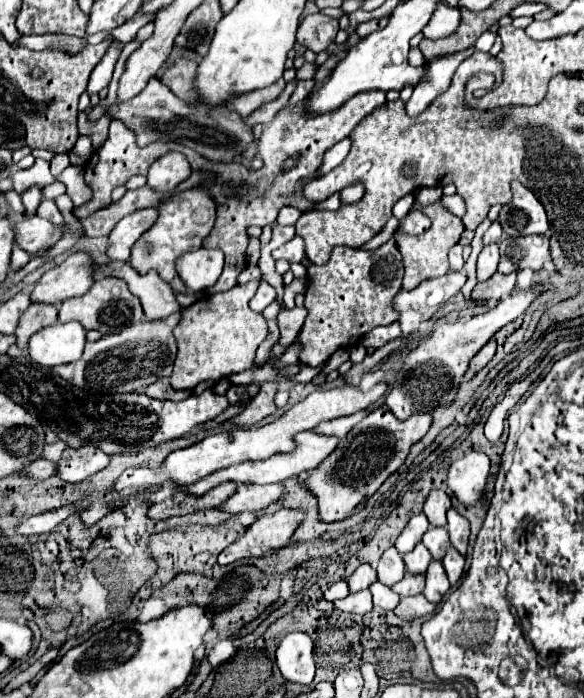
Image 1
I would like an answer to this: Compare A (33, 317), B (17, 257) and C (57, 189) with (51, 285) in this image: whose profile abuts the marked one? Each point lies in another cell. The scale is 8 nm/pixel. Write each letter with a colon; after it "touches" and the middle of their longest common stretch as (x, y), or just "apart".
A: touches (45, 303)
B: apart
C: apart

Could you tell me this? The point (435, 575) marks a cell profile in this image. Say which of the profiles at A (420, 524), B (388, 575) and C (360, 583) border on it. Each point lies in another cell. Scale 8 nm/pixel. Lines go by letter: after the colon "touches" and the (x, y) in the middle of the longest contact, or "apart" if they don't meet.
A: apart
B: apart
C: apart

